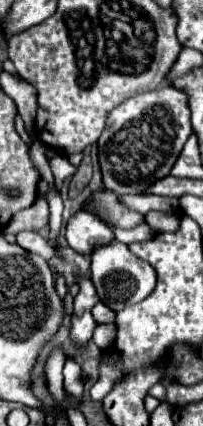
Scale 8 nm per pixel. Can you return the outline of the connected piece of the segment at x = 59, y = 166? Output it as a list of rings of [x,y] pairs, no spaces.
[[[57,154],[53,158],[47,158],[47,162],[49,162],[49,166],[53,170],[53,176],[55,176],[55,188],[57,188],[57,192],[61,192],[63,180],[69,178],[69,176],[73,176],[75,166],[71,166],[69,160],[65,156],[61,156],[61,154]]]

